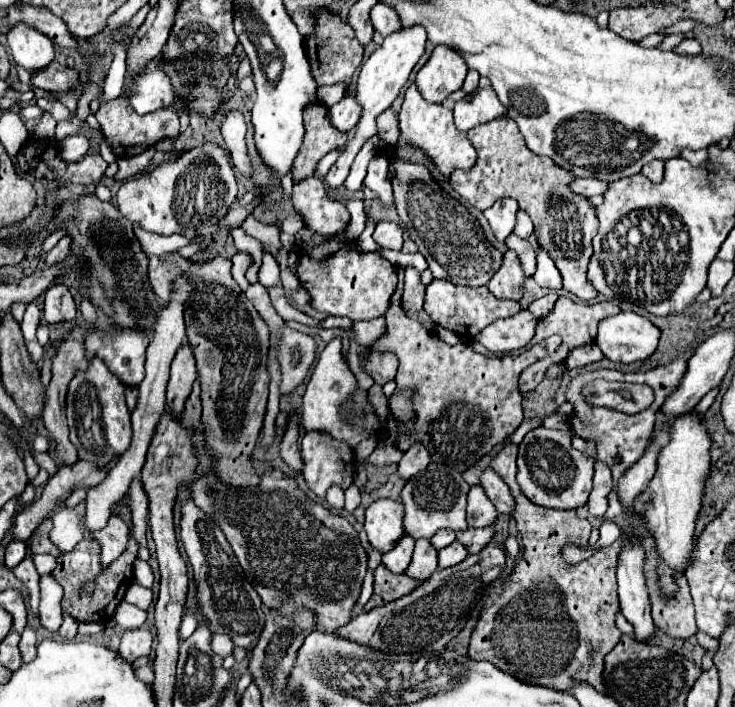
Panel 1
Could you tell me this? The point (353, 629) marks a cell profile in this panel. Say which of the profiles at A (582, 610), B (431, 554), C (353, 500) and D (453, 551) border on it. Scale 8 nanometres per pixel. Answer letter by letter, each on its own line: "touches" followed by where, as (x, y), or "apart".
A: touches (489, 590)
B: touches (430, 575)
C: apart
D: touches (455, 564)

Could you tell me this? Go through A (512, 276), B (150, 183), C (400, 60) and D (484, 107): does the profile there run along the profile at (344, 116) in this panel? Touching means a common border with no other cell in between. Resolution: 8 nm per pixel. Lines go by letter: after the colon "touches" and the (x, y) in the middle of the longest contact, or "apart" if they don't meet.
A: apart
B: apart
C: touches (360, 106)
D: apart

